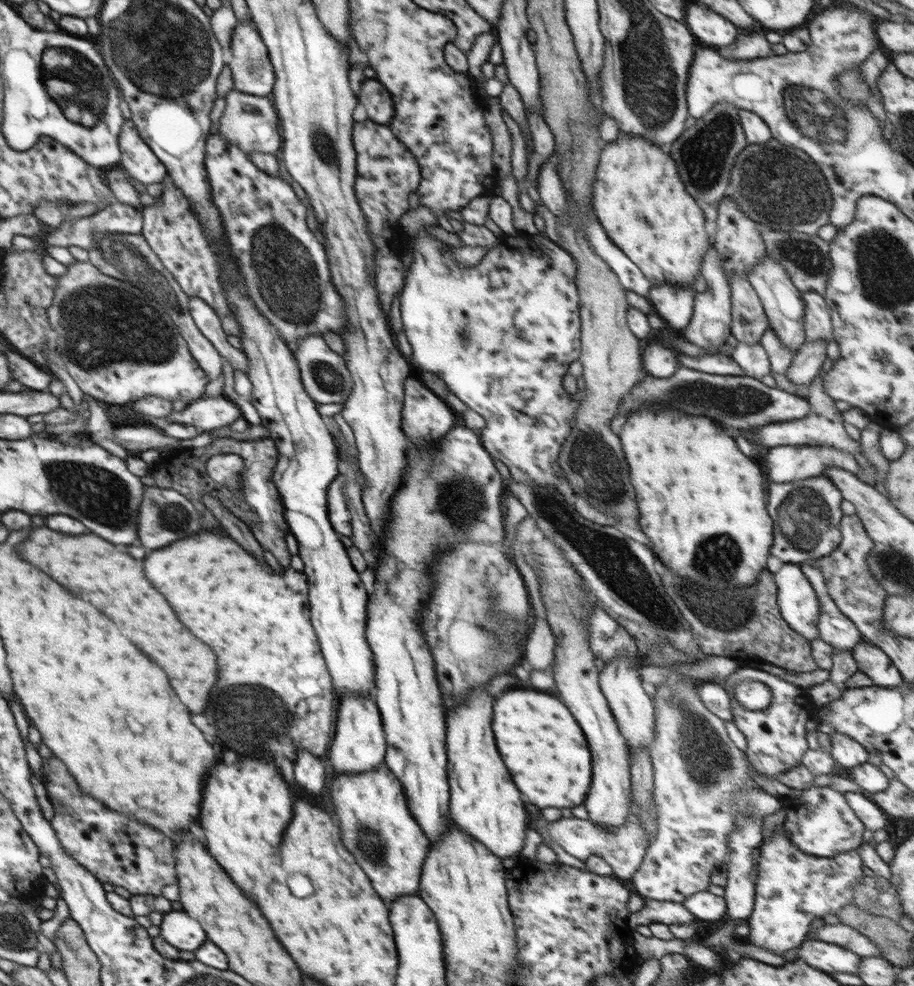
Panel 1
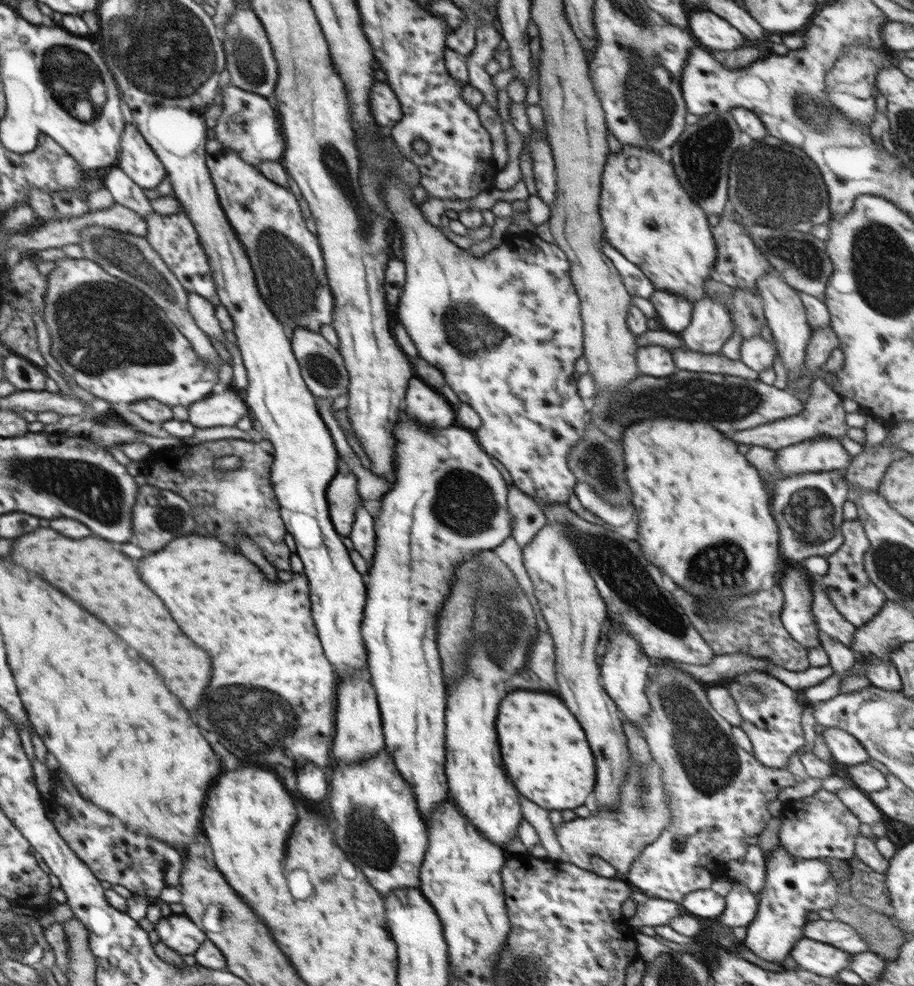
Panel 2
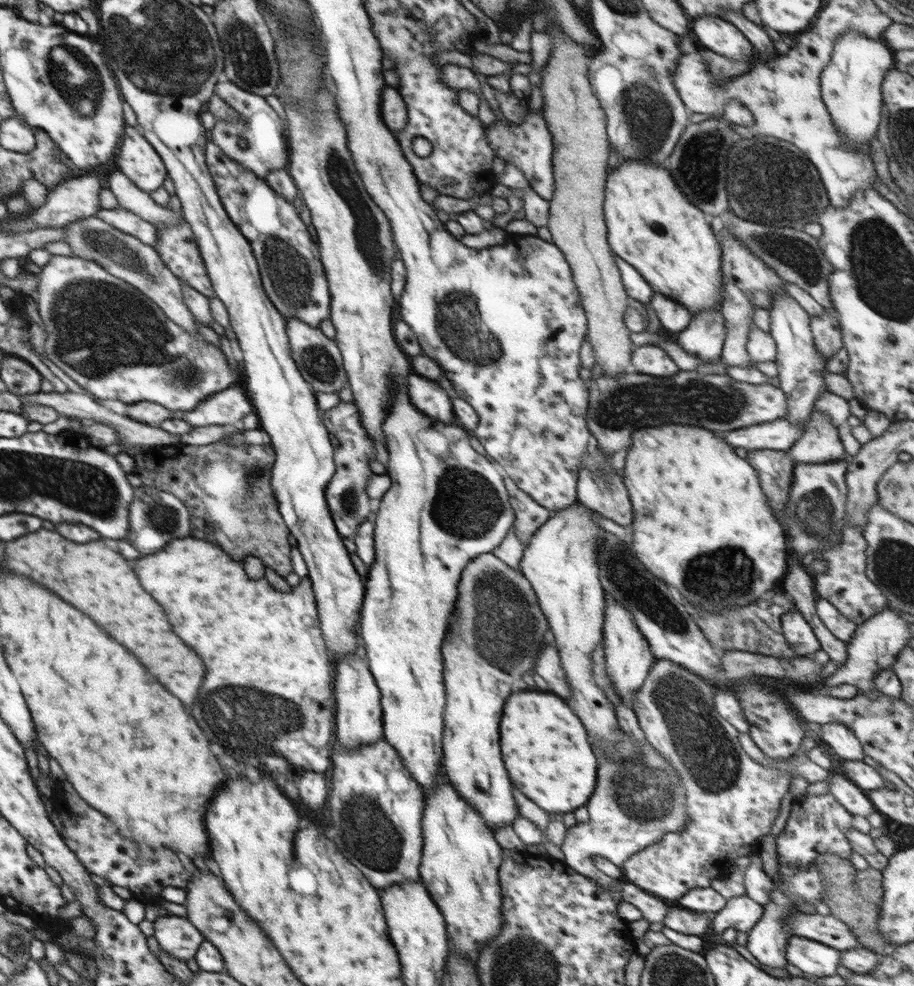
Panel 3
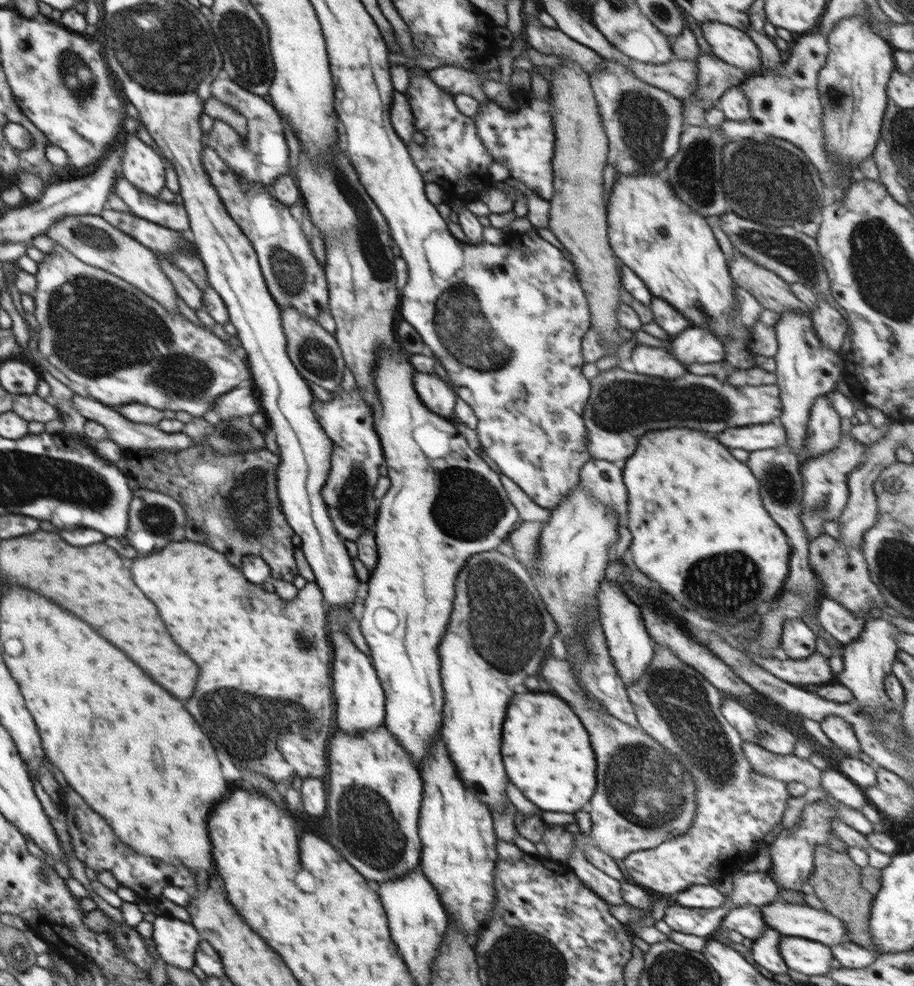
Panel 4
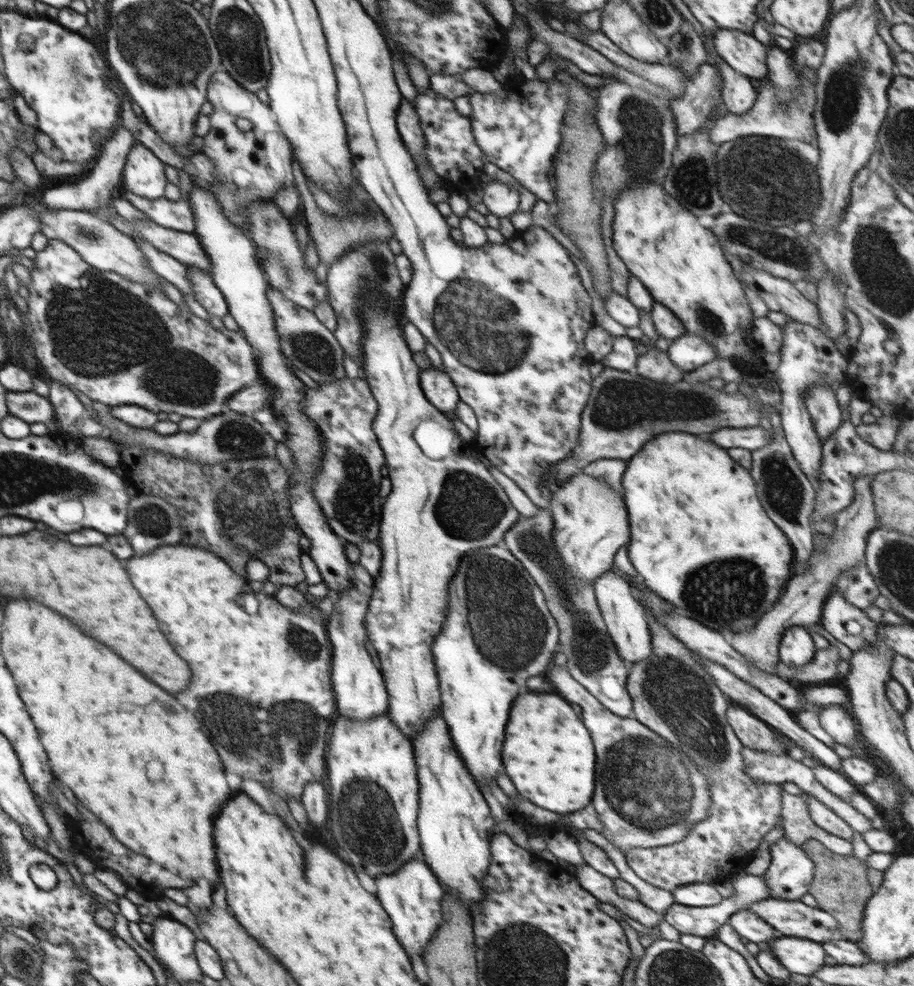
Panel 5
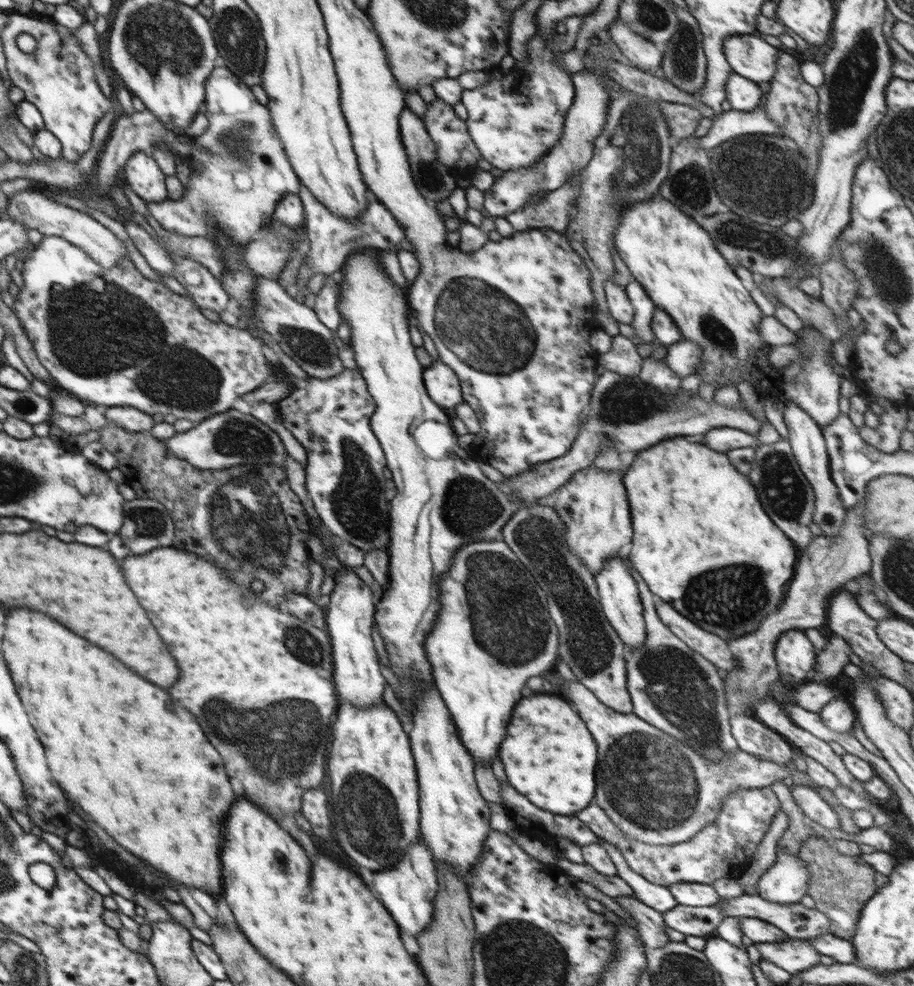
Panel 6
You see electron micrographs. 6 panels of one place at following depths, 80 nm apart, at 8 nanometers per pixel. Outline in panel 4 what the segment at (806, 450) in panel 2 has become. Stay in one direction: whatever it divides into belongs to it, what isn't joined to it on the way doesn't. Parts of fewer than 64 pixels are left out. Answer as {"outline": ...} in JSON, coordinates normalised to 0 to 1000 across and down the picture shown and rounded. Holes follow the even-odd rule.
{"outline":[[[904,401],[895,402],[886,415],[883,432],[883,455],[887,465],[917,452],[920,422]]]}

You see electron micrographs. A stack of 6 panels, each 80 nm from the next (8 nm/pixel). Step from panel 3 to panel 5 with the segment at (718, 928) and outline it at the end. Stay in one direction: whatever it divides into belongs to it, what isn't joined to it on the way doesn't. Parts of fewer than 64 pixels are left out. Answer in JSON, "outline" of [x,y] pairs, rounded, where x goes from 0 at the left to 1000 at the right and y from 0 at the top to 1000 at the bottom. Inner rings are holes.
{"outline":[[[817,922],[805,924],[798,931],[796,936],[812,951],[828,957],[844,955],[846,952],[856,949],[826,925],[821,925]]]}

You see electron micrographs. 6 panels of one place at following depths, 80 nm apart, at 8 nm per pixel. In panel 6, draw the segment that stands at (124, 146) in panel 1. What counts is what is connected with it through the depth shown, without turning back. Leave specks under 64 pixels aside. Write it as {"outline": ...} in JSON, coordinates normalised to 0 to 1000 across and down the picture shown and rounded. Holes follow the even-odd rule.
{"outline":[[[163,155],[144,156],[136,167],[133,180],[138,180],[143,192],[160,206],[177,206],[184,201],[181,177]]]}

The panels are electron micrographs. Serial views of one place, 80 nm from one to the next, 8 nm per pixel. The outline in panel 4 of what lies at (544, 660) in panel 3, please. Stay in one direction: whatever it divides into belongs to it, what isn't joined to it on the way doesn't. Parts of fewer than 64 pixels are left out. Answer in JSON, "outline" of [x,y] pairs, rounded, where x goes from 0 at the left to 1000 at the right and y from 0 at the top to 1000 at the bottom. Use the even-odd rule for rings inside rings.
{"outline":[[[600,663],[593,673],[593,688],[604,700],[617,708],[630,726],[637,730],[641,740],[648,740],[648,759],[654,769],[654,799],[646,811],[643,822],[648,840],[646,848],[635,844],[627,847],[629,856],[620,877],[656,911],[672,919],[686,917],[676,899],[650,899],[650,877],[639,868],[638,860],[651,858],[664,864],[672,872],[683,872],[691,864],[716,861],[726,853],[749,846],[761,830],[763,797],[760,789],[737,769],[736,763],[723,756],[702,737],[685,734],[665,721],[658,719],[650,710],[641,706],[628,686],[621,669],[608,668]]]}

